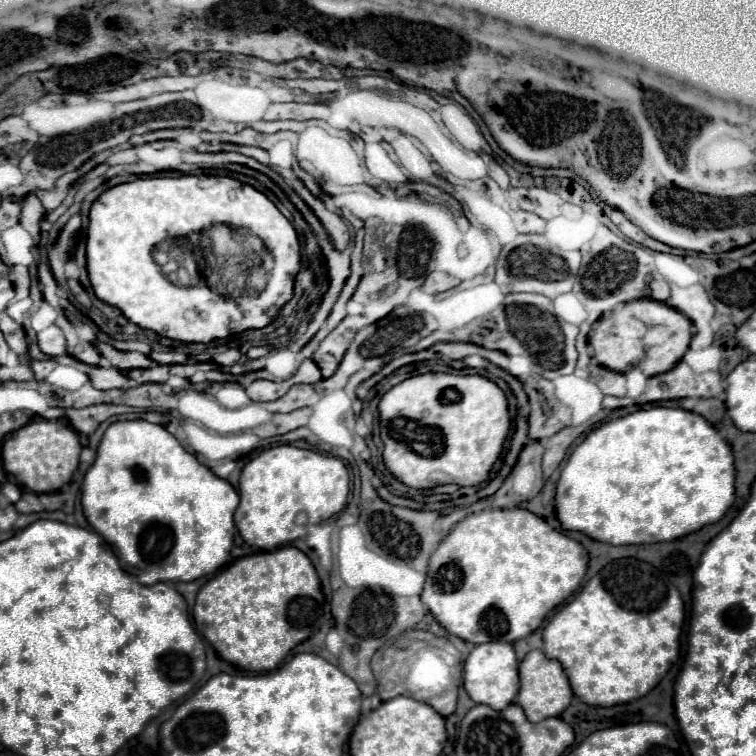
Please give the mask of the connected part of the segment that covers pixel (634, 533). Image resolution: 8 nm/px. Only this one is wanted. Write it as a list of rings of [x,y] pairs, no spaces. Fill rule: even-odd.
[[[650,407],[650,409],[638,409],[630,415],[624,415],[614,421],[606,421],[600,427],[592,429],[586,439],[572,451],[572,455],[566,461],[566,467],[560,473],[558,485],[556,485],[556,515],[566,531],[580,531],[596,541],[610,543],[610,545],[640,545],[640,543],[660,543],[660,541],[674,541],[678,537],[684,537],[688,533],[694,533],[702,529],[704,525],[716,523],[724,517],[724,513],[734,503],[734,455],[730,445],[720,437],[720,433],[698,413],[686,411],[686,409],[674,409],[674,407]]]

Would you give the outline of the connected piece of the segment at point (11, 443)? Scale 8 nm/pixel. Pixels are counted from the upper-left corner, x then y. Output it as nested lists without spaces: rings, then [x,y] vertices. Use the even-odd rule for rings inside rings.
[[[36,419],[6,437],[2,445],[2,463],[4,469],[14,475],[20,485],[36,493],[50,493],[58,491],[72,479],[74,471],[78,469],[80,451],[82,447],[78,435],[70,425],[66,425],[66,421]]]

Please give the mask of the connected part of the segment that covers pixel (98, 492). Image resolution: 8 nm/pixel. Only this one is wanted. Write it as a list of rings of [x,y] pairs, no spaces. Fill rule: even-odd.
[[[116,421],[98,445],[98,457],[82,483],[82,507],[88,523],[112,547],[122,569],[136,575],[142,585],[158,581],[194,581],[210,575],[230,559],[234,543],[234,511],[238,493],[208,467],[182,449],[162,425],[148,421]]]

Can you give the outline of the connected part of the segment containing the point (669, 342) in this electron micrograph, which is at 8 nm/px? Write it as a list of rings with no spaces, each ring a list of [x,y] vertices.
[[[636,299],[624,303],[610,317],[600,317],[590,331],[590,345],[594,349],[594,361],[612,371],[628,371],[630,367],[642,369],[648,377],[670,371],[686,353],[692,339],[692,321],[654,299]]]

